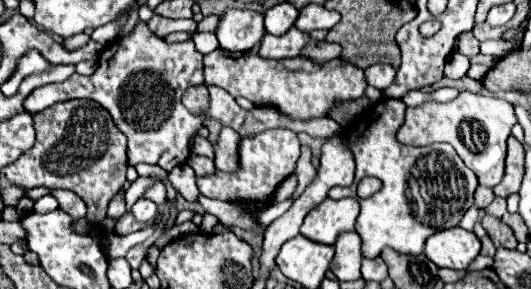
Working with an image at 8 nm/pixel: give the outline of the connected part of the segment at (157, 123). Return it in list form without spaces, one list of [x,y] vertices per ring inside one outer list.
[[[138,21],[132,33],[106,45],[92,75],[74,73],[62,83],[38,87],[28,95],[24,107],[30,113],[40,113],[58,101],[92,99],[110,111],[116,127],[128,137],[130,165],[152,163],[172,171],[188,159],[190,139],[204,125],[204,117],[190,115],[180,101],[190,85],[204,85],[202,59],[204,55],[196,51],[192,39],[166,43],[156,37],[144,21]]]

